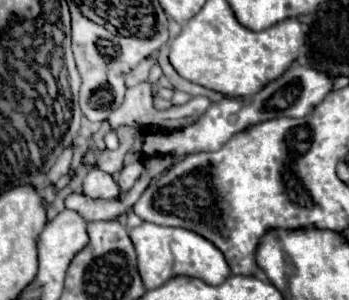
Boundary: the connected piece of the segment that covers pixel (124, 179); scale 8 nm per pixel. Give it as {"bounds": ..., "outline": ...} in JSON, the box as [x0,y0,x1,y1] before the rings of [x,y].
{"bounds":[118,162,144,192],"outline":[[[140,162],[126,164],[126,166],[122,168],[122,172],[120,172],[118,186],[120,186],[124,192],[128,192],[128,190],[134,186],[134,182],[142,176],[142,172],[144,172],[144,168],[142,168],[142,164],[140,164]]]}

